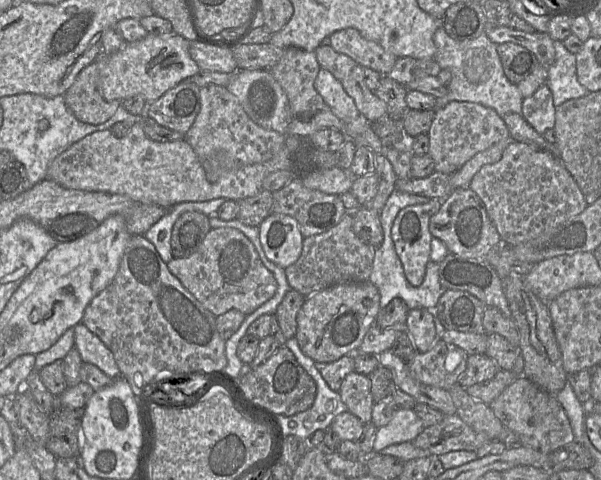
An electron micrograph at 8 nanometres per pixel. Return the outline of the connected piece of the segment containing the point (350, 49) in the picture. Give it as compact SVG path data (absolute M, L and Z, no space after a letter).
M355 28L336 31L329 39L330 46L336 52L349 56L363 67L373 69L382 76L387 76L399 58L378 43L363 37Z

